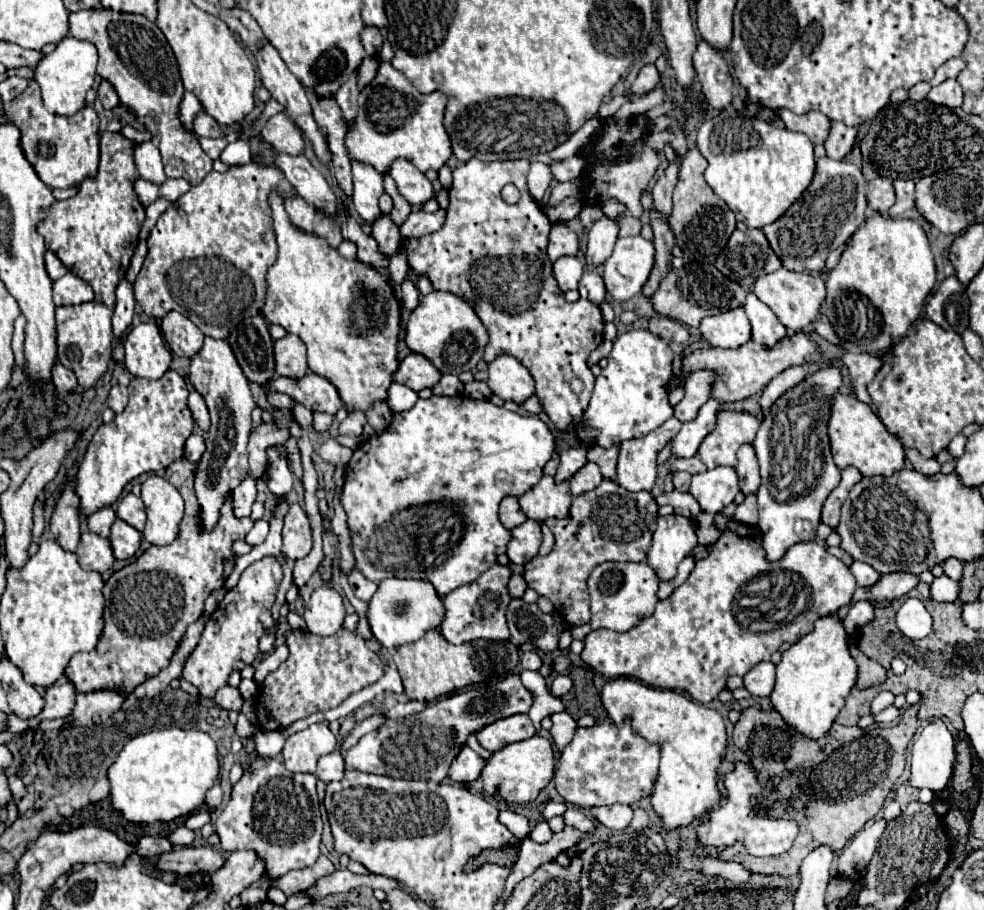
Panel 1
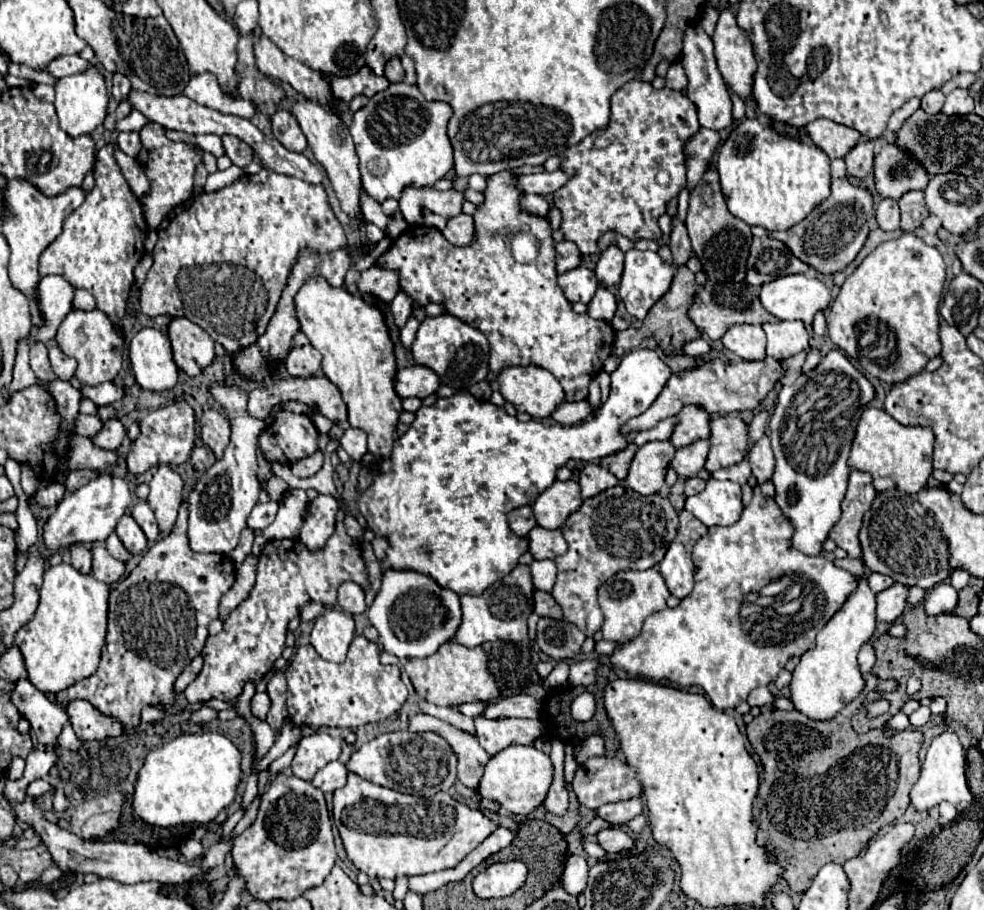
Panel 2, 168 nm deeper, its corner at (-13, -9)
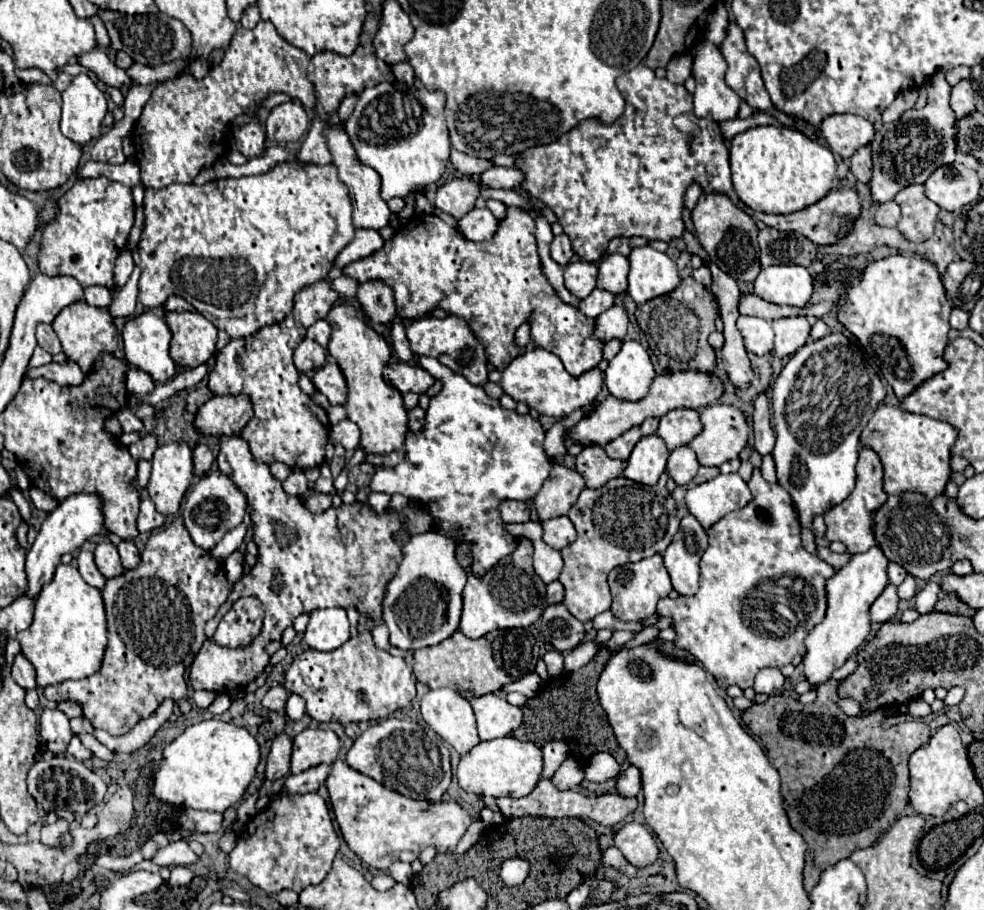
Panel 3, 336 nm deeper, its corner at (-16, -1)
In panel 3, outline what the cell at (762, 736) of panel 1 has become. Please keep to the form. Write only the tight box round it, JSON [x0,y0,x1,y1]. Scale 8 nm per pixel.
[742,680,928,890]

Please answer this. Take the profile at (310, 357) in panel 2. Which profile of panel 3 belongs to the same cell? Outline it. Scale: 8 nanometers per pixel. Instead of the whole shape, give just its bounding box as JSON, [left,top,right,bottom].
[294,338,326,372]

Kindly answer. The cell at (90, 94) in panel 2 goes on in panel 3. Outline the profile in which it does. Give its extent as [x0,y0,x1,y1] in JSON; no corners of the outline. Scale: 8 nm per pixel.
[62,72,108,144]

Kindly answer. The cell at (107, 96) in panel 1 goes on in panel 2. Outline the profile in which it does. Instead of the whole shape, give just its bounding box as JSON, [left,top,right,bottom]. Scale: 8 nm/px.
[113,74,131,102]

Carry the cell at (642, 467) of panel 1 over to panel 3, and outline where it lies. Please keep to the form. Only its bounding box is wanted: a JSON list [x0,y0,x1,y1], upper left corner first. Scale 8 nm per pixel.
[624,436,668,486]

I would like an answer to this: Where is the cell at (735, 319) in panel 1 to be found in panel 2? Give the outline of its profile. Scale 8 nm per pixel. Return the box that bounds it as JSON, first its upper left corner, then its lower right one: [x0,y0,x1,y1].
[721,324,765,360]

